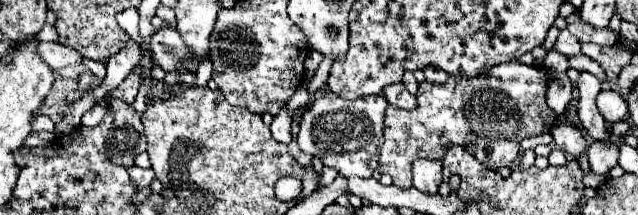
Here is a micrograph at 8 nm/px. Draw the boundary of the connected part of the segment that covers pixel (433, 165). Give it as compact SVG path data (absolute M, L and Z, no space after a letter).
M416 160L412 166L414 188L424 194L436 194L442 182L442 164L440 160Z

